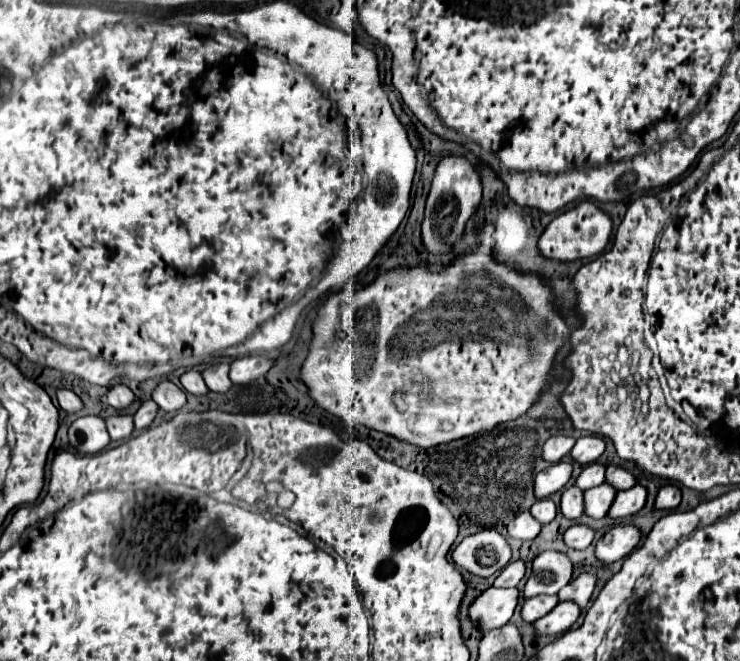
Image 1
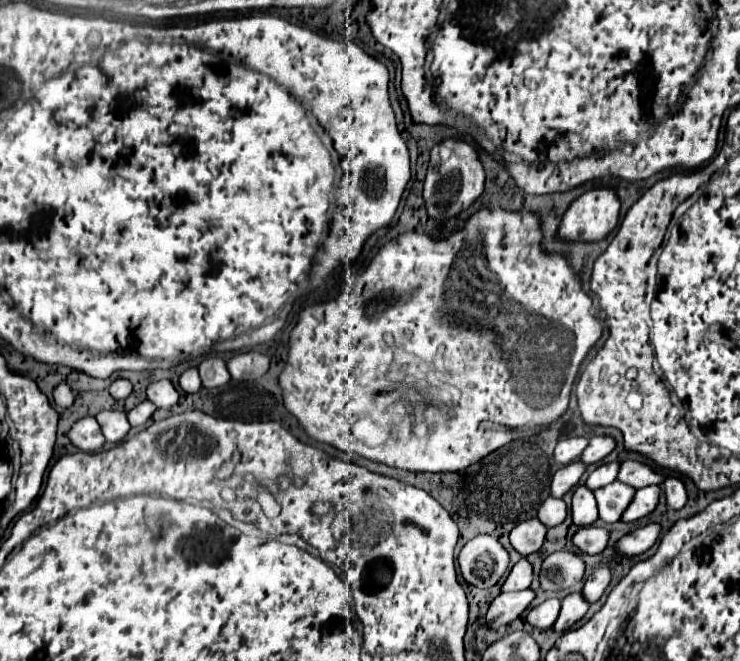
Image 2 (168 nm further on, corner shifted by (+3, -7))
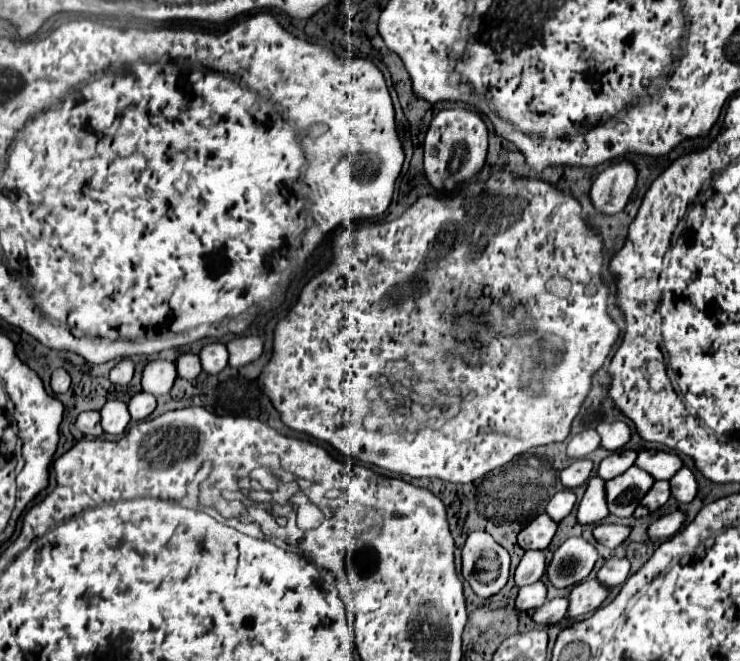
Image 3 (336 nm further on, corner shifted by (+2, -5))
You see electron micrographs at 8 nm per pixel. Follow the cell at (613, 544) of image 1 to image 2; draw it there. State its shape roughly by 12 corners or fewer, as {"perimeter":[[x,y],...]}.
{"perimeter":[[660,524],[642,526],[618,542],[618,550],[636,556],[654,546]]}

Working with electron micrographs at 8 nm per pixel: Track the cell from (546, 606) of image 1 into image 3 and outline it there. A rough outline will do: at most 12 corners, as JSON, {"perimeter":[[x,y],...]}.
{"perimeter":[[567,598],[547,600],[535,610],[537,624],[557,624],[567,616]]}

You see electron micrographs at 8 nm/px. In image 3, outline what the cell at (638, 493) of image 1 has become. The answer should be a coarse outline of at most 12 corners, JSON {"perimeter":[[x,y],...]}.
{"perimeter":[[657,480],[645,494],[635,518],[649,514],[669,500],[669,482]]}

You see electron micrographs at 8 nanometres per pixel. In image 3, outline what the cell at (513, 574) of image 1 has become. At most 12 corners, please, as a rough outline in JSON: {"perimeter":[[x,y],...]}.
{"perimeter":[[527,550],[515,570],[519,588],[541,580],[543,552]]}

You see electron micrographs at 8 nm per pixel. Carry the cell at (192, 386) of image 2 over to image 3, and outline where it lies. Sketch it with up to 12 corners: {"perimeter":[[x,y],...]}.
{"perimeter":[[195,354],[177,358],[177,374],[195,380],[201,374],[201,360]]}

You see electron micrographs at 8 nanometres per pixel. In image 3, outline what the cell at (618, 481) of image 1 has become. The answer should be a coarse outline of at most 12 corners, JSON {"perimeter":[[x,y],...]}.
{"perimeter":[[641,450],[635,466],[669,480],[683,466],[671,450]]}

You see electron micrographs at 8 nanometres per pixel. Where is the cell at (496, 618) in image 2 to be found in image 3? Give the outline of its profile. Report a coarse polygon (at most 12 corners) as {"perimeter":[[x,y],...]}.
{"perimeter":[[543,582],[519,588],[515,608],[525,612],[545,602]]}

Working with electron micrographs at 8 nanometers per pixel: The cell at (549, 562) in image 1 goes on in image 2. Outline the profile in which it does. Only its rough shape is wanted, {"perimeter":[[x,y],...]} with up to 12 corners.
{"perimeter":[[560,550],[542,562],[544,590],[566,590],[584,576],[578,554]]}

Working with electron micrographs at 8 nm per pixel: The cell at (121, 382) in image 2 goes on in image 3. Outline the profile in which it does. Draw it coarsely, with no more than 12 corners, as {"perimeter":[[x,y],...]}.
{"perimeter":[[119,362],[109,380],[127,386],[133,378],[133,362]]}

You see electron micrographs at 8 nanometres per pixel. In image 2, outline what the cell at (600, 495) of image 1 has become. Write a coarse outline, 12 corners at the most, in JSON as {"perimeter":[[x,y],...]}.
{"perimeter":[[618,480],[594,490],[600,518],[618,522],[636,490]]}

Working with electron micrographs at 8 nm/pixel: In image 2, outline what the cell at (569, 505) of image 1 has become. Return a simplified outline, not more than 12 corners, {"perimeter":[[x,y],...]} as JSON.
{"perimeter":[[578,486],[572,498],[572,520],[590,526],[598,520],[594,492]]}

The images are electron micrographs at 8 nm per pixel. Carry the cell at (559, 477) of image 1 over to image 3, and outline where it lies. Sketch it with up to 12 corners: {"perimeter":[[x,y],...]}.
{"perimeter":[[573,460],[561,470],[565,488],[581,486],[593,468],[591,460]]}

